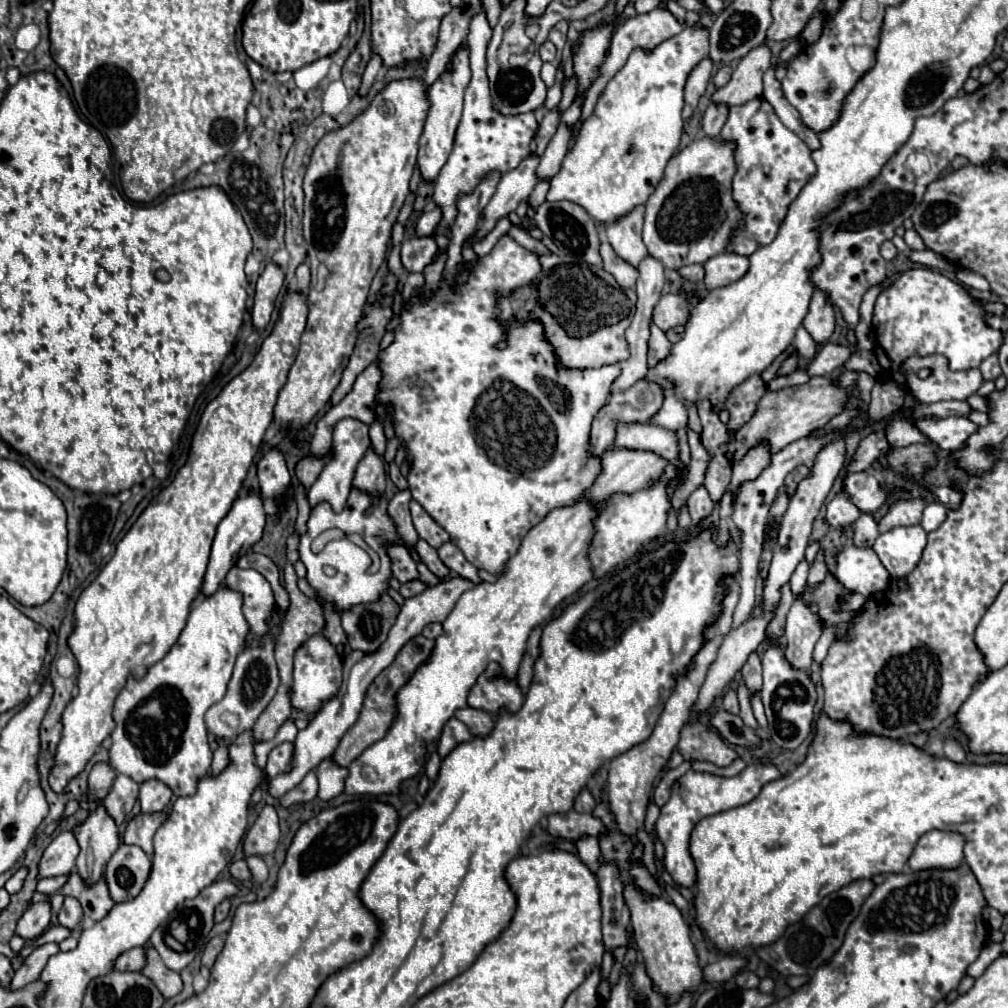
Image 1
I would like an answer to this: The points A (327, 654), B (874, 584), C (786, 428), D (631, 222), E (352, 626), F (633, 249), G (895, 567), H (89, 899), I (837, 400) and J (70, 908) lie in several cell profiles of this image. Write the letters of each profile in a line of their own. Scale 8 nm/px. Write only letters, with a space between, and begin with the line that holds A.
A
B
C I
D F
E
G
H
J

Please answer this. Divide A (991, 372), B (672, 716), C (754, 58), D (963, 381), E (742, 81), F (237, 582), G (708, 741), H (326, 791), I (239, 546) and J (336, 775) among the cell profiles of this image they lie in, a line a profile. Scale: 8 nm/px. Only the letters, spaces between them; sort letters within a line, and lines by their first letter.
A
B
C E
D
F
G
H J
I

